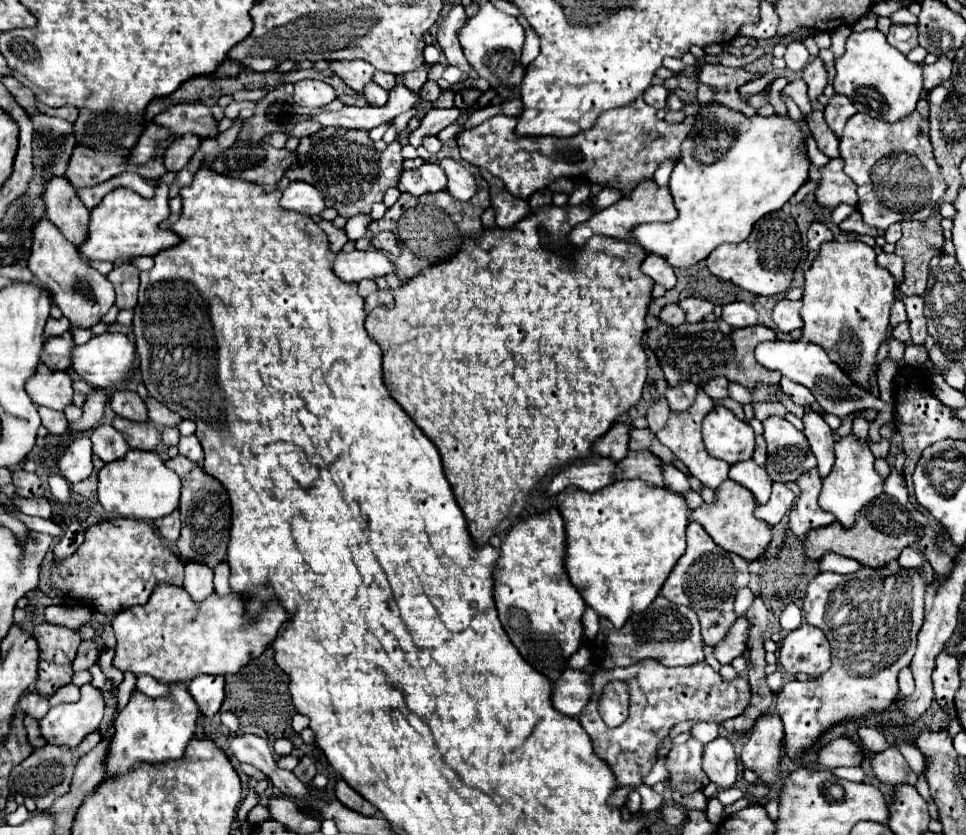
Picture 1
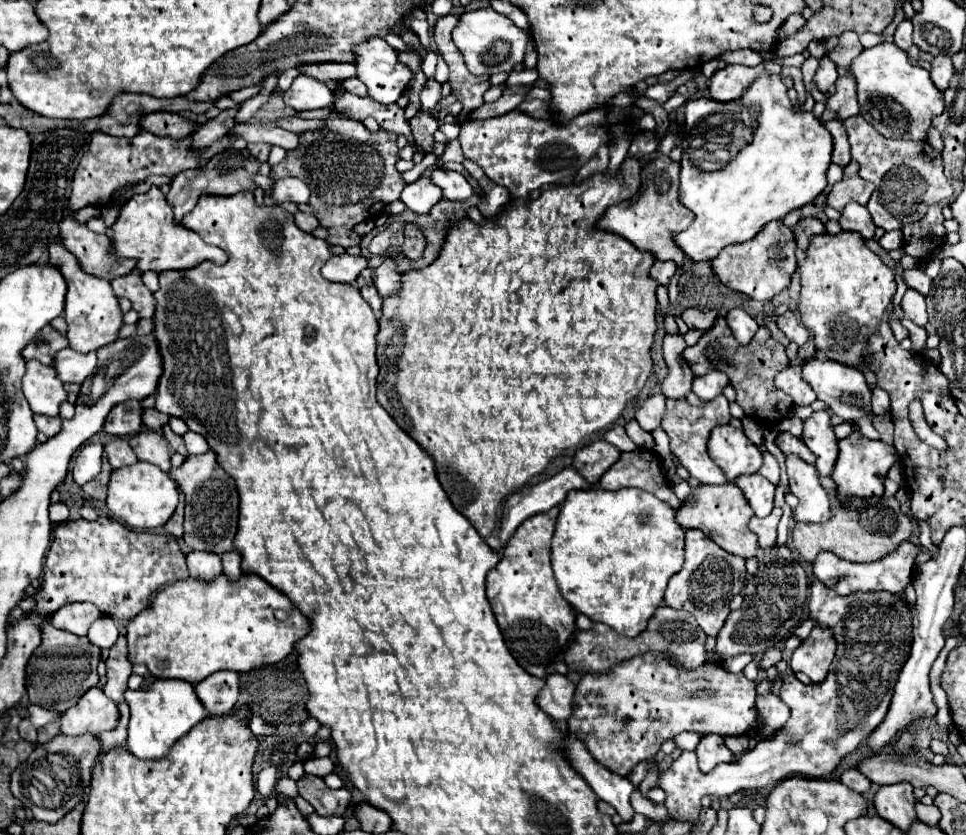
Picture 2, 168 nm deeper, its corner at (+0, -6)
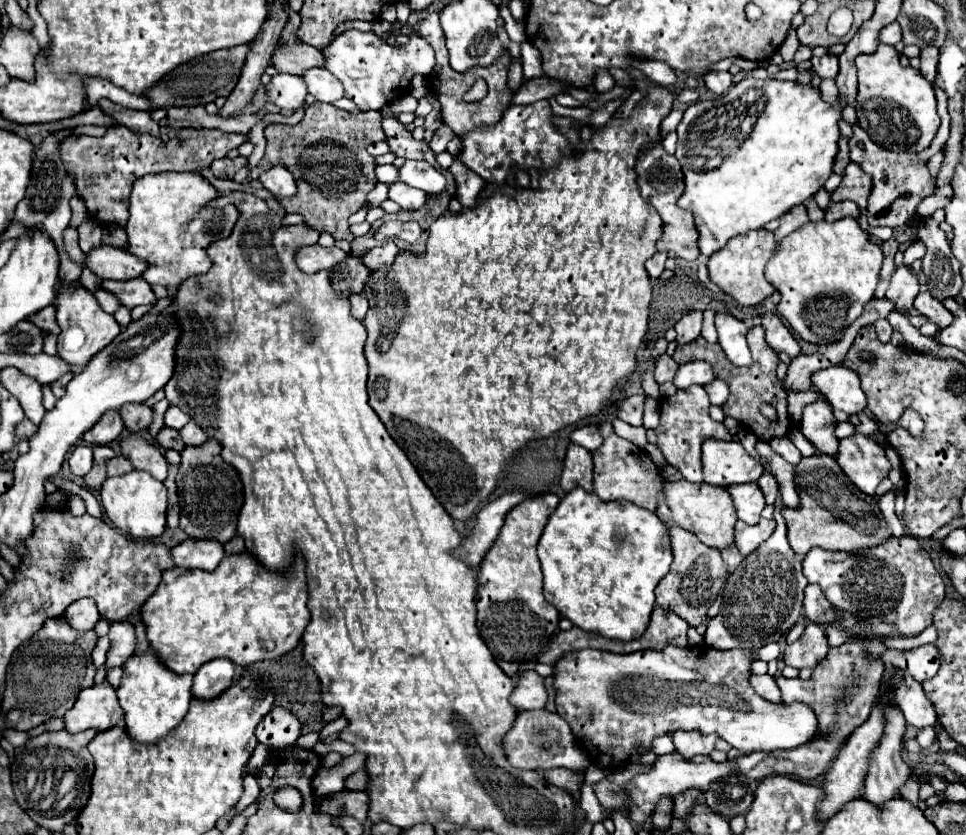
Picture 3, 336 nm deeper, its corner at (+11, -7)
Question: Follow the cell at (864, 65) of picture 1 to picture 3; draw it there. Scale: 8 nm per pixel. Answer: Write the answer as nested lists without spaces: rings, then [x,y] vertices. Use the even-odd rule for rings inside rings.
[[[880,44],[874,54],[862,54],[856,58],[858,96],[854,108],[858,124],[878,146],[886,150],[922,152],[930,146],[940,126],[934,88],[926,78],[922,78],[916,68],[902,68],[898,58],[900,54],[896,52],[896,48],[886,44]]]

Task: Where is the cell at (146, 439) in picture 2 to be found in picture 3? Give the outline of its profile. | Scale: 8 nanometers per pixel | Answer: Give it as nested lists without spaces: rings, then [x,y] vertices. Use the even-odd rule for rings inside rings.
[[[130,434],[120,442],[120,450],[136,470],[146,470],[160,482],[166,478],[168,464],[158,444],[154,444],[152,440],[146,440],[140,434]]]

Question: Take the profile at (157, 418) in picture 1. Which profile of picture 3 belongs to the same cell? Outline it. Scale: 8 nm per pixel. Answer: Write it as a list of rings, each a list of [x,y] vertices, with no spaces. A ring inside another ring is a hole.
[[[130,404],[130,406],[122,406],[120,410],[124,426],[128,428],[128,432],[142,432],[148,430],[148,426],[154,420],[154,412],[152,408],[148,408],[146,404]]]

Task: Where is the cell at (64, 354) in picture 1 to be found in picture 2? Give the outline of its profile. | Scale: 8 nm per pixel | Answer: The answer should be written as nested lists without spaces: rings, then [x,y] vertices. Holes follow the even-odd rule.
[[[45,325],[45,327],[37,333],[37,337],[21,351],[21,355],[23,355],[25,361],[37,359],[37,361],[43,363],[43,365],[51,365],[53,355],[55,355],[59,349],[67,347],[67,345],[69,345],[69,343],[67,343],[65,337],[61,337],[51,325]]]

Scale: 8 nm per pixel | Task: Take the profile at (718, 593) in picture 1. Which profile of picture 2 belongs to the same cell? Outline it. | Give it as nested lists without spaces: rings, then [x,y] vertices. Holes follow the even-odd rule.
[[[687,529],[685,531],[685,563],[679,573],[669,579],[665,591],[665,605],[673,609],[689,611],[701,629],[715,637],[729,615],[729,601],[741,593],[745,581],[745,559],[723,551],[715,545],[703,531]]]

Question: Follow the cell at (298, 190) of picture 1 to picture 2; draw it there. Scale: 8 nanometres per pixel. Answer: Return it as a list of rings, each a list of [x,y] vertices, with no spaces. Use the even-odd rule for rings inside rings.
[[[283,177],[275,181],[273,189],[275,203],[281,205],[283,201],[293,201],[293,203],[307,203],[309,201],[309,187],[295,177]]]

